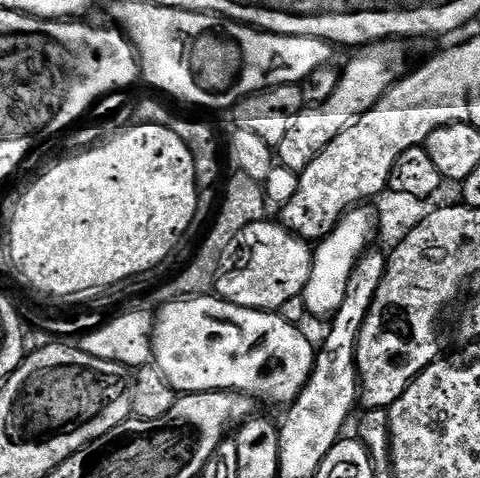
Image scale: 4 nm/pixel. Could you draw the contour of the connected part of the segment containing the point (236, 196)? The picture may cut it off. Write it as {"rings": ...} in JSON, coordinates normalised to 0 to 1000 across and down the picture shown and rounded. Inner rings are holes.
{"rings":[[[488,358],[483,366],[485,370],[477,379],[473,379],[475,374],[467,379],[467,385],[471,383],[469,412],[463,418],[458,412],[456,433],[440,460],[440,475],[429,483],[417,519],[404,527],[402,546],[388,552],[363,584],[325,605],[323,619],[329,619],[329,630],[381,628],[398,619],[442,613],[452,590],[460,533],[473,523],[473,515],[481,515],[481,498],[490,498],[490,490],[498,490],[498,481],[515,481],[515,473],[554,458],[556,421],[546,379],[515,372],[515,364],[496,358]]]}

